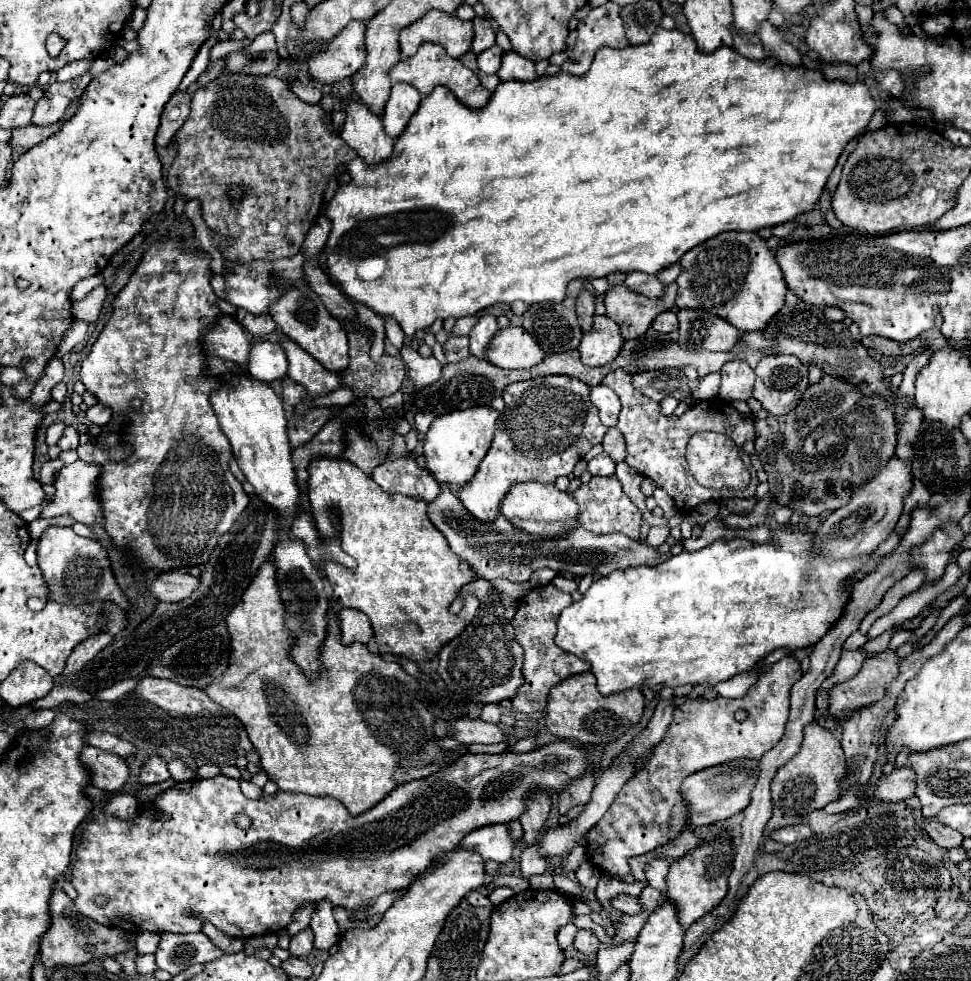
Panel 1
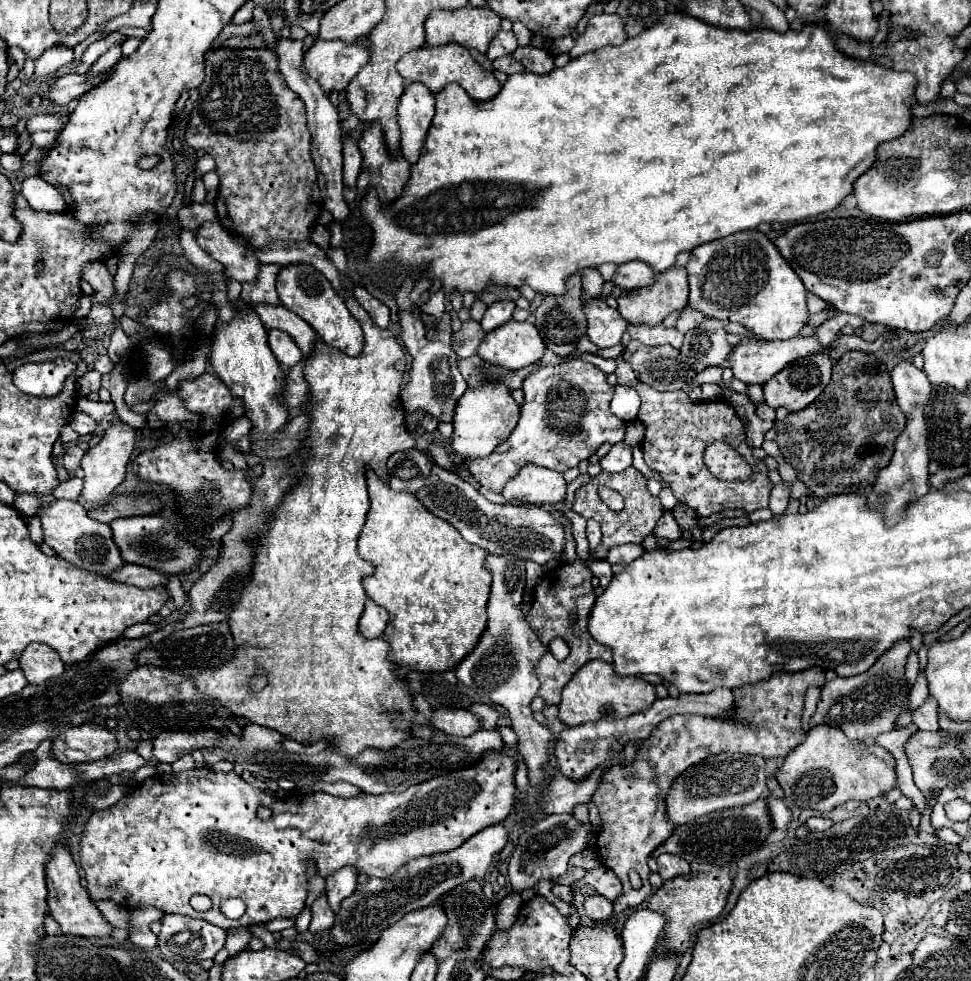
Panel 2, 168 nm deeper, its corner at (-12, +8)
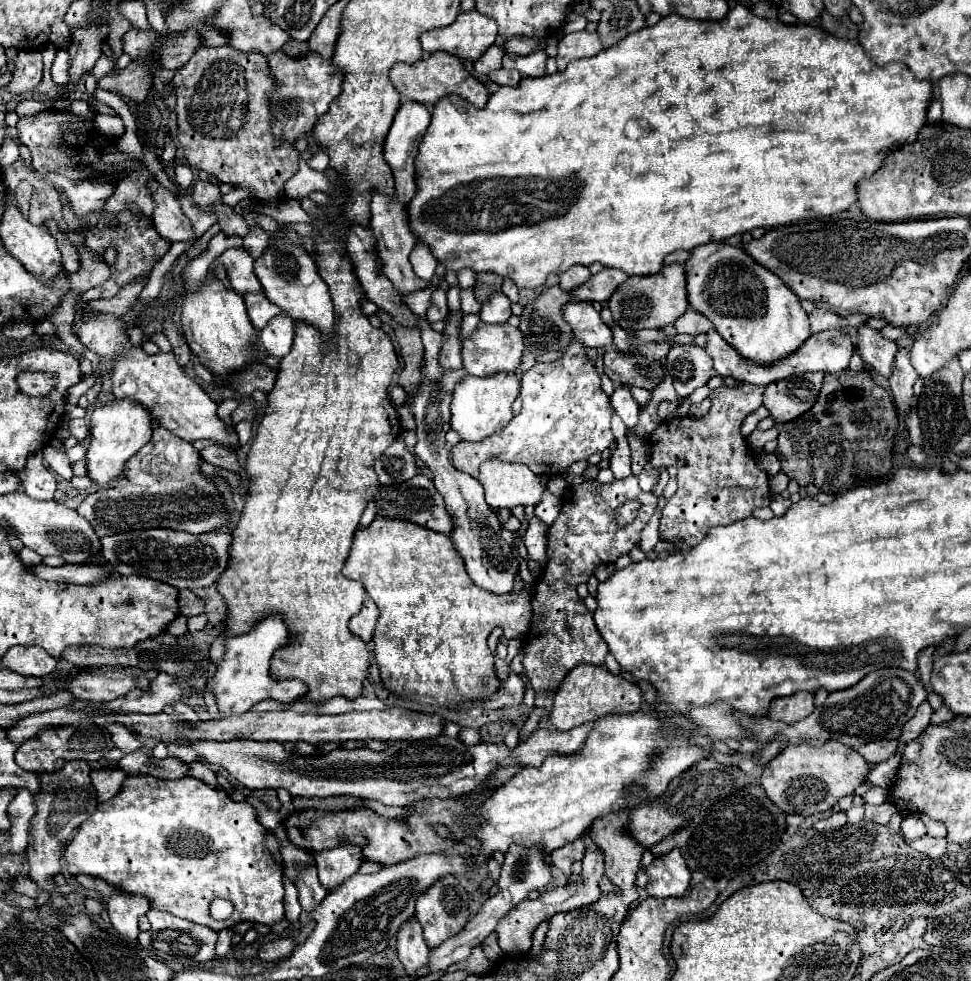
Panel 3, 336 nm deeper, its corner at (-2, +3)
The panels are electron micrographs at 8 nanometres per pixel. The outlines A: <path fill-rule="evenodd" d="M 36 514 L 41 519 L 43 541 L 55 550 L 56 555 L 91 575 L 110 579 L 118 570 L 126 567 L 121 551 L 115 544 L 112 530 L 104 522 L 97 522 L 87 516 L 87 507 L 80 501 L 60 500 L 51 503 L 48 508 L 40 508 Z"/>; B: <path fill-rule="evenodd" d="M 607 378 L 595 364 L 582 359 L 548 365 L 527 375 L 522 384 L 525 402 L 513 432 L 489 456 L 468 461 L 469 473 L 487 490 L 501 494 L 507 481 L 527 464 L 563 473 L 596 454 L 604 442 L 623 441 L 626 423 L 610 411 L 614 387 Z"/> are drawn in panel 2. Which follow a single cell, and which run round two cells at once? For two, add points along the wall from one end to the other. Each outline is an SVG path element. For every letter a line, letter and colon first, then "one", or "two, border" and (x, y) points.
A: one
B: one

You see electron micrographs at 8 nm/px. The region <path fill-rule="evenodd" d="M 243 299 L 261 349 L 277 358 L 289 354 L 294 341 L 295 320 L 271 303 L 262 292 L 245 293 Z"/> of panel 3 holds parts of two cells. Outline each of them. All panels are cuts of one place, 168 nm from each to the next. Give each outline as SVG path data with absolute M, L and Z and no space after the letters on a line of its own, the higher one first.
M262 292L245 293L243 299L249 320L257 333L262 328L265 328L273 317L282 312L282 309L278 305L275 305L275 303L271 303Z
M284 312L273 317L265 328L258 332L258 342L261 349L266 350L269 356L283 358L289 354L295 335L295 320Z

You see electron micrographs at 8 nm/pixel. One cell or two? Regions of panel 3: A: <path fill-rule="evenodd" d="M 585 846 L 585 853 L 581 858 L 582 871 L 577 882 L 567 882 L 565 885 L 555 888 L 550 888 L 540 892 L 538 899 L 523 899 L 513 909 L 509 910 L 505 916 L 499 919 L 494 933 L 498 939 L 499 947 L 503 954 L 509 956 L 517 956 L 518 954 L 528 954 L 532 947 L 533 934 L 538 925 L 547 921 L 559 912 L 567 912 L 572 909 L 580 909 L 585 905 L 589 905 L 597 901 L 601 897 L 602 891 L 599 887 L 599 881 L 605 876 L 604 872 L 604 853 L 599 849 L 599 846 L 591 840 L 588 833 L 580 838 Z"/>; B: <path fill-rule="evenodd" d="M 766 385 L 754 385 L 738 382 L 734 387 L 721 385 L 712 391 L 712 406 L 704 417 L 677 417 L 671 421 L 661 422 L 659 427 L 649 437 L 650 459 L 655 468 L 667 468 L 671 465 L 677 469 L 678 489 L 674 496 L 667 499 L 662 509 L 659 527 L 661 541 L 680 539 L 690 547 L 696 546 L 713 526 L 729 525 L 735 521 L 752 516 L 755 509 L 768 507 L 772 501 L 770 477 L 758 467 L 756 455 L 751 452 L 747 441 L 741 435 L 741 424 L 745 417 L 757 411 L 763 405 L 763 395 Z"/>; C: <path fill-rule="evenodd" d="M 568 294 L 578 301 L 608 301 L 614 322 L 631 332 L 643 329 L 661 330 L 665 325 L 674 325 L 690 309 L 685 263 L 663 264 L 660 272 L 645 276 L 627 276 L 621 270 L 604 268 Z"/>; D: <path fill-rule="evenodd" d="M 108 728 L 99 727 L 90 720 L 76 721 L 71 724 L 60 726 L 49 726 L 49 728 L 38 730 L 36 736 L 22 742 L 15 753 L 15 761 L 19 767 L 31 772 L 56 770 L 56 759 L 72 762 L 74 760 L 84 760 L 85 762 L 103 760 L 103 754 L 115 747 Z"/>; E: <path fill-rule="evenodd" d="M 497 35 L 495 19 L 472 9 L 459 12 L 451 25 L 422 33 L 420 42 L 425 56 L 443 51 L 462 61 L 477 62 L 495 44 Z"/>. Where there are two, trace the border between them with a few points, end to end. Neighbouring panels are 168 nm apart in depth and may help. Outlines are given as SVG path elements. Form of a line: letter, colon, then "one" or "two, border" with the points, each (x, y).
A: one
B: one
C: two, border (628, 276), (610, 295), (608, 300)
D: one
E: one

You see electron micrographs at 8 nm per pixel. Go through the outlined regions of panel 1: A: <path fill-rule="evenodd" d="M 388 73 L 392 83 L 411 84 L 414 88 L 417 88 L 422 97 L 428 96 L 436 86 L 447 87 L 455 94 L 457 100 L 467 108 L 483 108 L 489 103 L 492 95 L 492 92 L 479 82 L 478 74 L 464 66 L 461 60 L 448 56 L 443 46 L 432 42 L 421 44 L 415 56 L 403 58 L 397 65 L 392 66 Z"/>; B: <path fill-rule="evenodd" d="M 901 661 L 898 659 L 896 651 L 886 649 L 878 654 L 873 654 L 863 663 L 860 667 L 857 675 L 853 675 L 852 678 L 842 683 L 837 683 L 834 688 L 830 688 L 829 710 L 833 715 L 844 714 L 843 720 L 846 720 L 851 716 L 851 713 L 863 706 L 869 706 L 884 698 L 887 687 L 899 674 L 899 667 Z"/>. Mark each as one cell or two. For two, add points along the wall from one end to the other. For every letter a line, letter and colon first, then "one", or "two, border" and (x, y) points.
A: one
B: one

